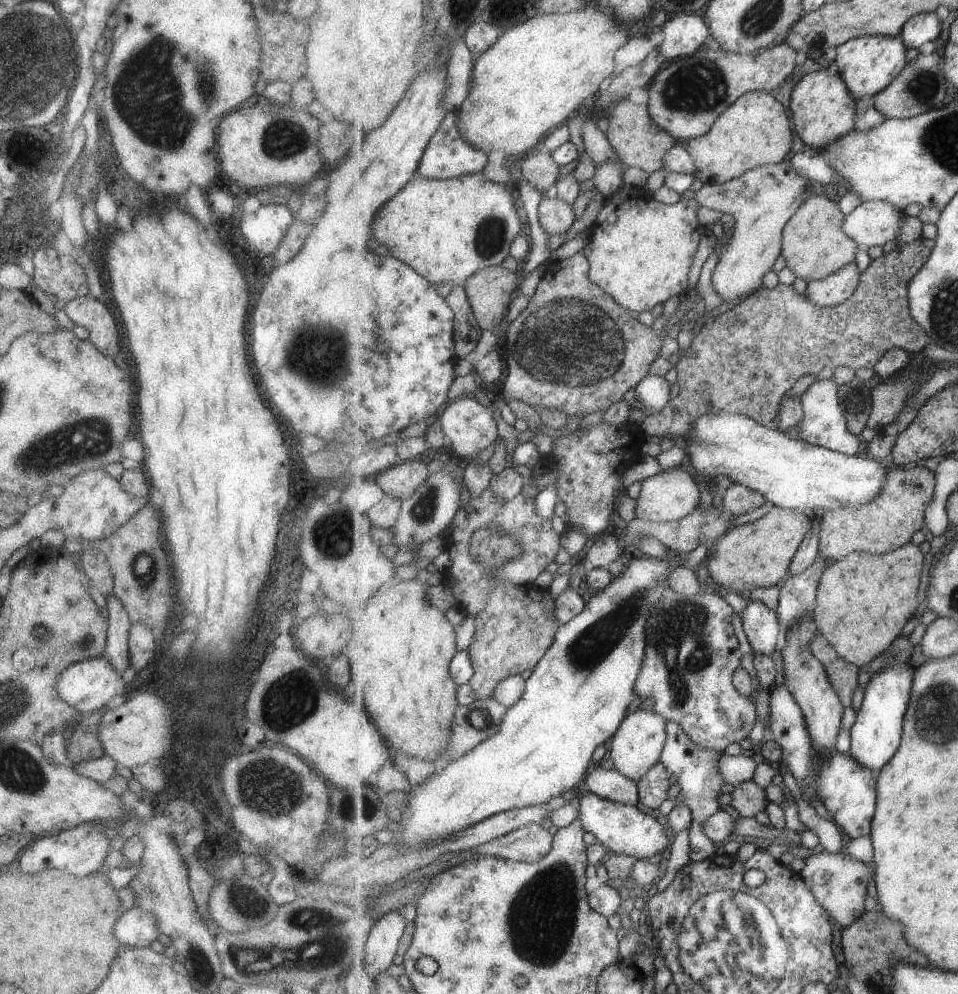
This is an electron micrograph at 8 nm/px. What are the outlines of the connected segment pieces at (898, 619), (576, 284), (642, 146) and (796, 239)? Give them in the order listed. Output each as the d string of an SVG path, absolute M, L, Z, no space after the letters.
M914 542L905 544L894 552L879 555L856 551L845 559L832 562L821 580L819 603L814 610L819 629L836 646L842 659L859 667L870 664L877 656L886 652L902 635L906 624L918 612L920 606L920 584L926 570L926 553Z
M580 250L569 259L562 261L549 261L544 280L540 283L537 293L532 297L530 306L511 324L506 324L498 330L498 333L503 338L507 338L507 353L509 364L509 375L504 383L504 395L507 400L522 400L536 409L546 408L550 410L559 410L568 414L572 422L582 420L587 414L598 412L598 410L610 410L611 404L620 402L632 388L636 389L637 386L651 374L653 364L660 357L660 350L664 346L664 337L660 336L657 327L649 327L644 324L637 315L622 306L614 296L606 292L599 284L596 284L591 279L591 260L586 254L586 251Z
M626 99L618 104L611 114L611 127L607 135L626 166L639 167L651 174L666 168L666 155L674 148L678 140L654 120L649 103L639 104Z
M826 195L812 196L800 207L797 215L789 220L785 230L783 256L796 276L807 282L827 279L834 273L856 262L860 244L845 231L847 214L838 202Z

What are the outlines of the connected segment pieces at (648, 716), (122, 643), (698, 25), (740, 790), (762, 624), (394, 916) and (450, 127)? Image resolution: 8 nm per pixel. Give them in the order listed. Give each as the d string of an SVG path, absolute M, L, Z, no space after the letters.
M640 709L626 717L617 734L612 738L611 757L616 768L627 774L630 778L640 782L641 778L650 772L650 769L661 760L665 751L669 734L667 732L668 720L656 709Z
M112 592L107 600L107 645L103 654L122 675L129 664L129 632L132 622L122 601Z
M700 13L677 14L663 25L662 30L666 33L661 44L666 63L694 55L711 35L709 21Z
M746 781L732 793L731 809L742 817L757 817L764 812L771 803L768 800L766 789L756 781Z
M750 601L742 618L754 653L774 656L783 643L778 610L769 608L761 601Z
M400 909L386 913L378 920L371 932L365 966L374 978L395 963L408 922Z
M458 110L450 111L442 128L434 135L430 146L426 149L426 154L422 159L418 174L429 179L453 179L459 176L482 173L488 166L491 152L482 150L463 137Z

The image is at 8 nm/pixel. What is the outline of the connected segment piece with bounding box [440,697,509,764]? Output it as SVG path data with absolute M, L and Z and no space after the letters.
M495 697L460 706L453 722L450 746L440 759L446 760L446 764L458 760L497 735L508 711L509 706Z

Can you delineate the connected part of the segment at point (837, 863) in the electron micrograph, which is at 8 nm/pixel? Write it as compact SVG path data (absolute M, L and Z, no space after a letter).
M822 851L807 857L801 873L805 876L817 899L844 928L851 927L867 915L864 900L868 900L868 884L872 882L872 878L876 879L877 874L877 869L872 865L852 855Z

